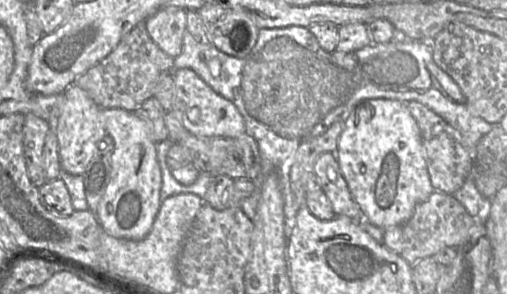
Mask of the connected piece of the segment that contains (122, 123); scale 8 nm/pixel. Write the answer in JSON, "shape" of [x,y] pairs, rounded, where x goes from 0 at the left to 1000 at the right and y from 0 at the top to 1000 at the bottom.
{"shape":[[[201,367],[211,459],[223,473],[217,612],[191,701],[189,738],[205,789],[231,810],[278,816],[296,789],[320,690],[316,646],[320,588],[310,541],[310,486],[294,466],[294,442],[264,381],[239,367]]]}

